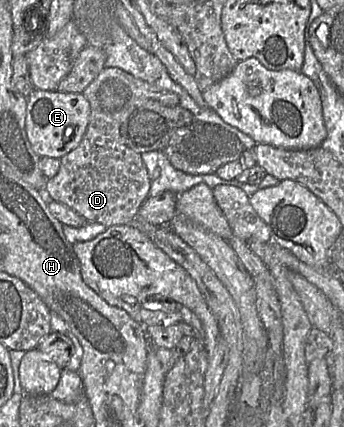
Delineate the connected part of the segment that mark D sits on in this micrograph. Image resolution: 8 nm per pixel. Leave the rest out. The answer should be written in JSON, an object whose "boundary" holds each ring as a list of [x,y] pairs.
{"boundary":[[[105,67],[82,92],[90,104],[90,117],[87,130],[80,144],[71,152],[60,158],[58,173],[49,178],[42,191],[48,200],[63,203],[83,216],[88,222],[97,222],[107,227],[127,225],[136,219],[139,209],[149,197],[151,180],[141,153],[125,144],[121,127],[139,99],[151,99],[168,107],[179,104],[177,94],[135,78],[131,74],[114,67]]]}

